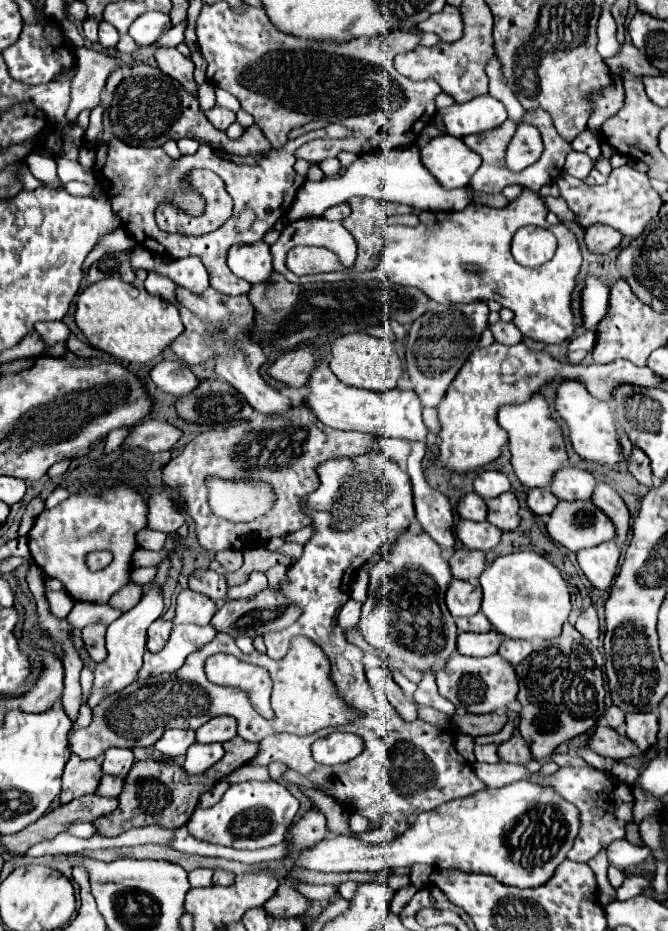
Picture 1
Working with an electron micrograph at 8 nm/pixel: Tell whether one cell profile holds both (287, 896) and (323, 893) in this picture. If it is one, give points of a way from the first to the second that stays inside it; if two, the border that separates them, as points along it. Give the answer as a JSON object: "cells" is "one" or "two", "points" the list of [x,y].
{"cells":"two","points":[[299,883],[294,884],[294,890],[297,890],[300,894],[302,894],[302,896],[305,896],[310,901]]}

